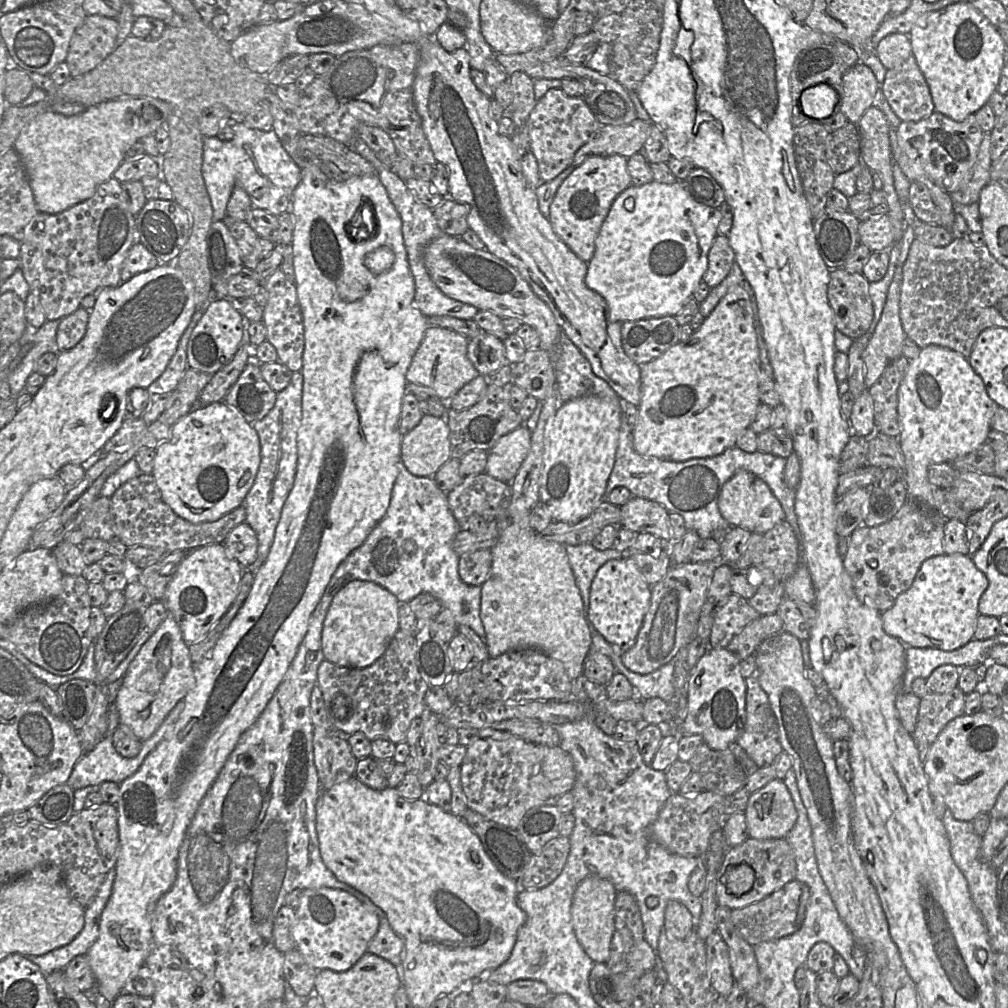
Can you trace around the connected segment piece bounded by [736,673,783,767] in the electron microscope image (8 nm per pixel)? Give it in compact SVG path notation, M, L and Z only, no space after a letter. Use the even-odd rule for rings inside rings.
M757 674L745 681L746 722L736 744L746 751L757 767L769 766L783 752L778 722Z

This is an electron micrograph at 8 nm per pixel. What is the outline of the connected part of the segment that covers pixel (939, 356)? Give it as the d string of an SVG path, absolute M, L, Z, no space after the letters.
M937 345L921 349L920 355L909 360L908 371L898 390L898 415L900 426L900 445L905 456L906 466L903 481L908 491L908 500L921 506L937 510L934 505L933 488L939 488L928 480L928 468L932 464L952 463L986 443L995 411L999 405L993 401L986 390L982 378L973 370L959 352Z

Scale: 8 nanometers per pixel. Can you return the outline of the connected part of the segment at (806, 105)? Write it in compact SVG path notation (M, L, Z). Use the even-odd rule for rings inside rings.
M821 83L802 92L801 108L810 118L825 119L832 115L837 100L837 92L830 85Z

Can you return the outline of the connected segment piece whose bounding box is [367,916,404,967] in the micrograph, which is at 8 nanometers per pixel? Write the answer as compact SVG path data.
M387 918L380 919L379 929L368 946L367 953L376 955L399 967L403 960L403 940L393 931Z

